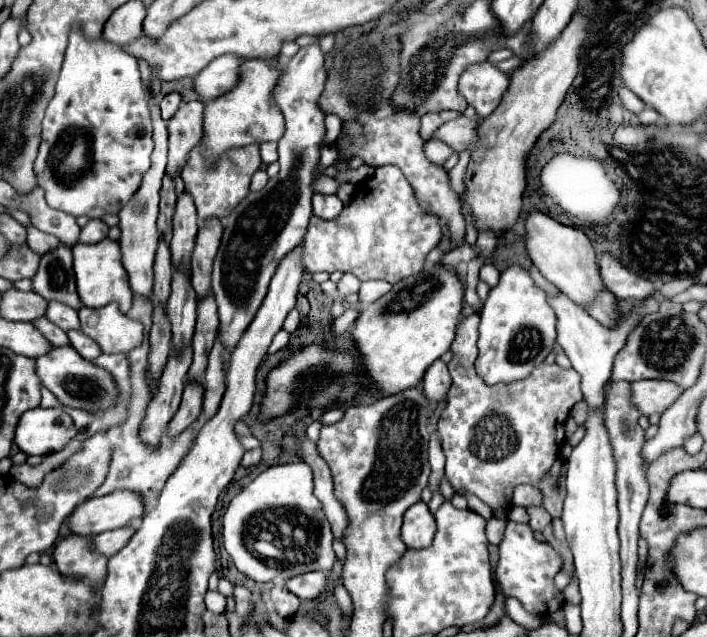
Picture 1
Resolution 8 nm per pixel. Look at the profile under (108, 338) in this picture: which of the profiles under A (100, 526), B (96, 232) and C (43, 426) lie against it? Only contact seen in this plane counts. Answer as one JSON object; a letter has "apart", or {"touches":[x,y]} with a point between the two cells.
{"A":"apart","B":"apart","C":"apart"}

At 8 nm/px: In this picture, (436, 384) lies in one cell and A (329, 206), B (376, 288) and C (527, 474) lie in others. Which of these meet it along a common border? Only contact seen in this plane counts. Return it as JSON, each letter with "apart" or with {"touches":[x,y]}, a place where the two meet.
{"A":"apart","B":"apart","C":{"touches":[450,382]}}

